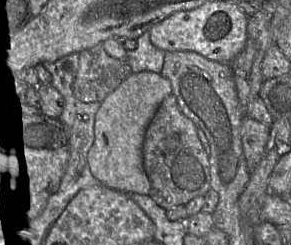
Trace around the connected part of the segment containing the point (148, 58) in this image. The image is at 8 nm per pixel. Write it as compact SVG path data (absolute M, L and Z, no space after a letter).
M150 31L137 38L138 46L128 51L128 63L132 73L151 71L161 73L164 65L165 51L154 46L150 39Z

